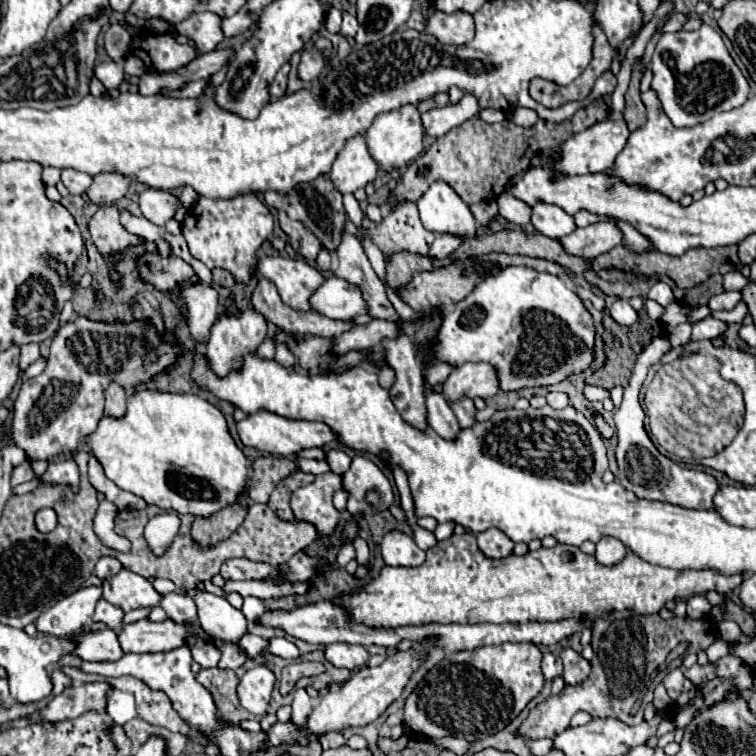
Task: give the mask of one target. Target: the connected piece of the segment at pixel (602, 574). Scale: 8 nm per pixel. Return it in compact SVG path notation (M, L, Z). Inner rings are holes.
M473 533L451 535L445 541L439 541L427 551L425 563L419 567L383 567L383 573L375 579L369 579L365 587L357 589L353 595L341 595L339 605L349 611L351 621L363 623L369 627L403 627L403 625L425 625L425 623L529 623L529 621L559 621L559 619L579 619L579 615L601 617L611 611L635 611L639 615L659 613L667 601L683 599L707 591L729 593L741 585L741 575L721 575L717 571L675 571L659 565L651 565L627 553L619 565L605 567L595 561L593 555L585 555L579 547L555 545L553 549L529 551L523 557L509 555L503 559L487 559L477 543Z

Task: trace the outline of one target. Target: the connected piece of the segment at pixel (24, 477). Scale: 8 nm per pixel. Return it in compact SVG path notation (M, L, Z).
M27 461L11 471L11 485L13 487L17 487L19 483L25 483L25 481L31 481L31 479L37 479L37 477L35 477L35 473Z

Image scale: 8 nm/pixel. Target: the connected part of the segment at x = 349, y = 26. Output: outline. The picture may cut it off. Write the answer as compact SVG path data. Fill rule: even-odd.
M343 13L343 23L341 23L341 35L351 39L357 33L357 17L351 13Z

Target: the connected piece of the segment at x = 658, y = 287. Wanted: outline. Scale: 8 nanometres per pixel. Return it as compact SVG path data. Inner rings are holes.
M657 281L657 283L651 287L651 291L649 291L649 295L647 295L647 297L649 297L649 299L653 299L653 301L657 301L657 303L659 303L659 305L663 305L663 307L667 307L669 303L673 303L673 301L675 301L671 287L669 287L667 283L661 283L661 281Z

